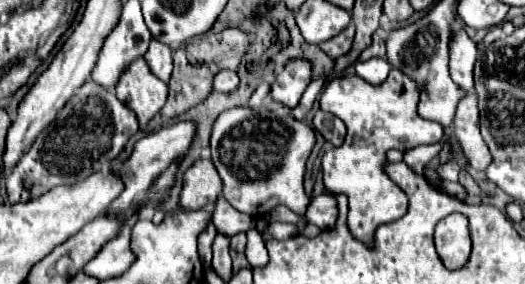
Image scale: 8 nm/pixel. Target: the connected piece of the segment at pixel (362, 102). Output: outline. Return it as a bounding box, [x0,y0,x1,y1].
[319,69,442,249]

